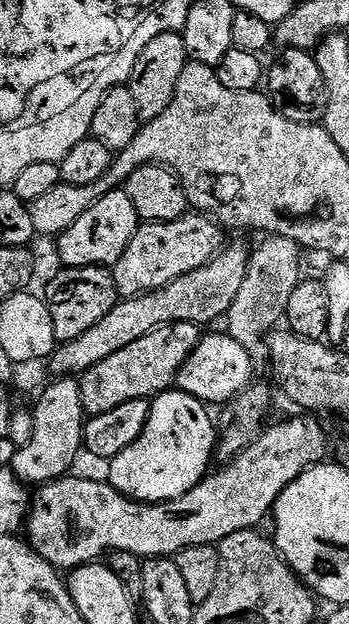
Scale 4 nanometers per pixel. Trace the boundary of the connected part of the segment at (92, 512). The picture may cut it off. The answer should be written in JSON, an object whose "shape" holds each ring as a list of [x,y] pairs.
{"shape":[[[294,414],[291,420],[282,420],[279,424],[271,423],[262,433],[256,438],[256,442],[252,442],[252,446],[248,446],[243,450],[238,457],[221,465],[222,469],[211,471],[209,475],[202,479],[192,490],[188,490],[188,494],[184,494],[175,500],[166,500],[162,504],[144,504],[136,500],[128,500],[121,496],[113,486],[111,486],[105,479],[102,480],[85,480],[82,476],[71,474],[62,477],[60,480],[54,480],[50,484],[43,484],[37,489],[38,492],[33,493],[32,499],[28,504],[28,511],[26,514],[26,522],[24,525],[24,536],[31,548],[36,554],[40,554],[40,558],[44,558],[44,562],[48,562],[53,568],[59,570],[73,570],[84,566],[85,564],[92,564],[101,561],[103,557],[111,552],[127,552],[128,554],[136,554],[143,558],[153,558],[155,556],[165,556],[167,558],[173,557],[174,553],[184,550],[188,546],[204,546],[205,544],[217,545],[224,538],[228,538],[228,534],[240,534],[240,530],[248,530],[249,528],[257,529],[258,523],[262,519],[269,517],[274,510],[274,503],[280,498],[280,494],[284,494],[284,490],[288,486],[292,486],[292,482],[296,482],[296,478],[300,478],[300,474],[304,474],[309,468],[315,468],[320,463],[327,459],[326,451],[330,448],[330,440],[326,437],[326,432],[322,429],[322,424],[317,415],[314,414]]]}

